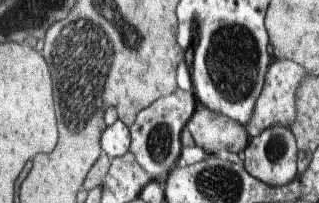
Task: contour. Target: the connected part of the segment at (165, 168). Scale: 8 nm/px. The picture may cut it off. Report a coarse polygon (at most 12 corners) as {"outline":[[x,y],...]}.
{"outline":[[176,88],[138,113],[136,162],[162,186],[177,166],[193,91]]}

